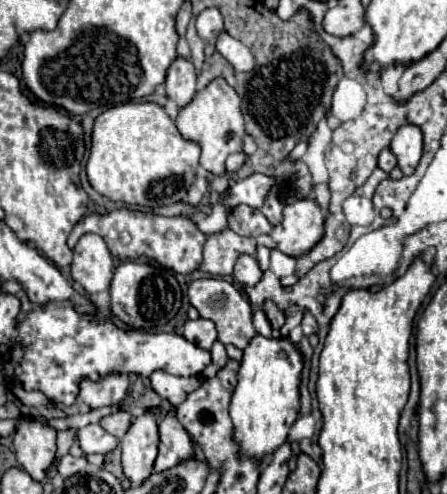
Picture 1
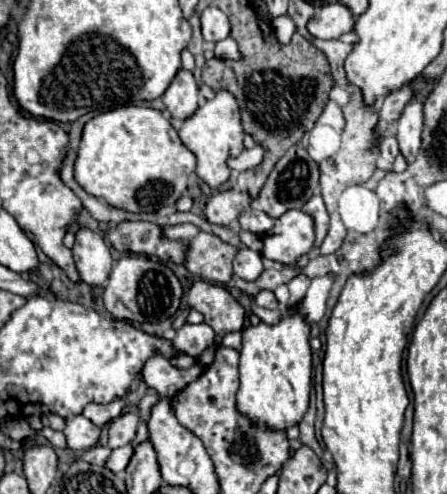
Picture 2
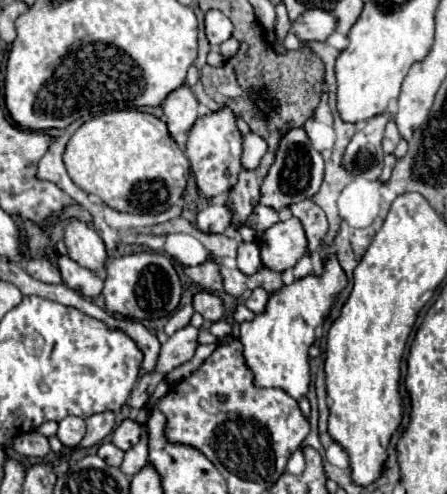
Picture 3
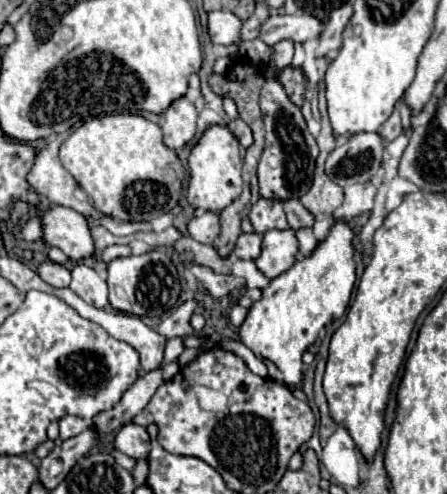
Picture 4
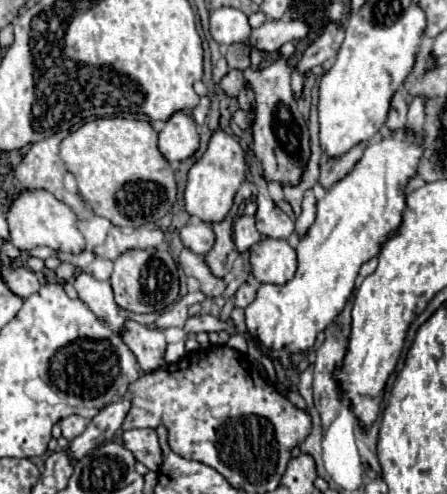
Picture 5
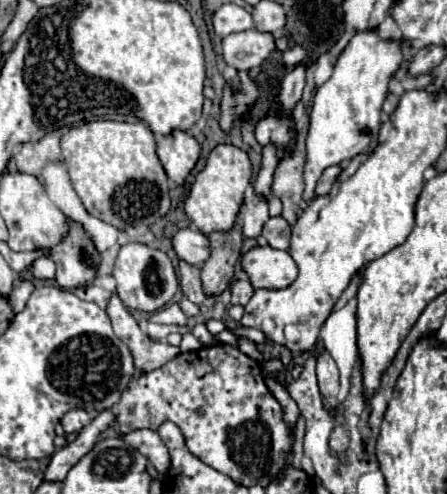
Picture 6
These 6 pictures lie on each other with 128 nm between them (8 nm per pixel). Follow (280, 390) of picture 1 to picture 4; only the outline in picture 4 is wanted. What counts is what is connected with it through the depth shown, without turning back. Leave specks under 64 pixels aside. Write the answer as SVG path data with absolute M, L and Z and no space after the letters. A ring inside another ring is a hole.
M336 222L330 228L330 234L324 242L318 242L316 250L312 252L310 258L298 260L290 270L280 274L278 278L272 280L268 288L262 290L262 298L250 308L244 324L238 330L240 342L244 342L258 358L270 360L274 366L268 368L268 378L282 382L290 388L298 386L302 382L302 354L308 350L308 346L314 344L318 338L318 332L330 324L334 318L340 318L346 312L346 306L350 302L350 294L356 282L356 264L354 264L354 246L352 246L354 232L344 224Z

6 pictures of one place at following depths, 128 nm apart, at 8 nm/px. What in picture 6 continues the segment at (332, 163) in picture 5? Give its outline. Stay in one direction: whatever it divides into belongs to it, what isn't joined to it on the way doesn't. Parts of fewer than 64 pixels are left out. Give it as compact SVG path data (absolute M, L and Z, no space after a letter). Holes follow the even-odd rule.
M342 166L326 168L326 170L322 172L318 184L316 184L316 196L324 196L324 194L328 194L330 188L332 188L332 184L334 184L334 180L336 180L336 176L338 176L340 172L342 172Z

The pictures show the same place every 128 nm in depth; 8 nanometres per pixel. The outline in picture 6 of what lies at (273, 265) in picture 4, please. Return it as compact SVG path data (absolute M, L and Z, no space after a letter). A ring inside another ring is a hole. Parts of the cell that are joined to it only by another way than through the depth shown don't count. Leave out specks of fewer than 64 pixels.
M254 246L242 256L242 268L254 288L286 288L296 276L298 268L286 250L272 246Z

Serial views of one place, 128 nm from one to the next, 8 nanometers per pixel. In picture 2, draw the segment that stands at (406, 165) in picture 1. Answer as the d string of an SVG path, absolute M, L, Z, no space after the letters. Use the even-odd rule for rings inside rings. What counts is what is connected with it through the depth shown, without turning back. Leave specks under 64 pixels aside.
M414 80L414 90L416 90L416 98L404 108L402 116L400 116L400 124L398 124L398 146L402 156L406 158L406 162L414 162L418 150L420 150L420 142L422 142L422 106L424 106L424 96L428 96L428 82L426 80Z

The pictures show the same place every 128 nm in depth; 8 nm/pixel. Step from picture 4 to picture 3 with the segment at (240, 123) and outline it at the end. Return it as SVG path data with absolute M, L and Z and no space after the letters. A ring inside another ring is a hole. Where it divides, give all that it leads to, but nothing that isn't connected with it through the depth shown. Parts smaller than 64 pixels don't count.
M250 132L248 136L244 136L242 168L254 170L254 168L260 164L262 156L266 154L266 150L268 150L268 146L266 146L266 142L264 142L260 136L256 136L256 134L252 134L252 132Z

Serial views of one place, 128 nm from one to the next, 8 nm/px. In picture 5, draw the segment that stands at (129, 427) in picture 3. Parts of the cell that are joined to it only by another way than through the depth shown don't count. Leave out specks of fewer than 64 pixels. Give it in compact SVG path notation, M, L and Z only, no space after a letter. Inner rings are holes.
M152 428L126 430L122 438L124 438L124 446L148 470L156 472L156 468L160 468L160 446L158 446L158 436Z

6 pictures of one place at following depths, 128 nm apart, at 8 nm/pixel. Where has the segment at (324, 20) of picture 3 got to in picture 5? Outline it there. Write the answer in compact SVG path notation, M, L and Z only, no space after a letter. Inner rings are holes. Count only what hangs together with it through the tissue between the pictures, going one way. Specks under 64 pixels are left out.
M268 20L260 28L252 30L250 44L266 52L276 52L284 42L298 42L306 38L308 30L308 24L302 20Z

